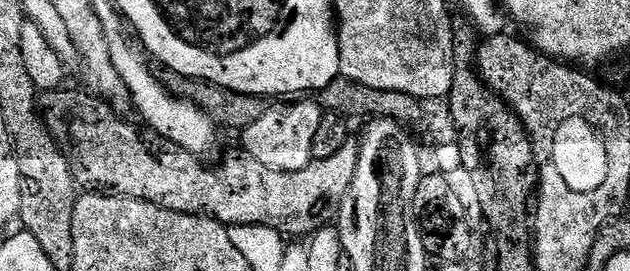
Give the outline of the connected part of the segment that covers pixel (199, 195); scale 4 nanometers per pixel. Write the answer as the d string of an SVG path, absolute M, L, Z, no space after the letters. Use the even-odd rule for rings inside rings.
M60 86L44 91L38 97L39 110L43 121L47 123L47 129L51 131L51 136L59 144L59 151L69 162L69 170L76 185L83 190L137 198L153 206L161 206L165 210L173 210L177 214L207 216L231 228L265 226L277 230L284 238L310 238L338 217L349 194L349 186L353 186L353 178L357 174L360 141L355 138L345 142L345 146L338 150L333 158L324 161L312 159L311 164L305 166L305 170L269 170L269 166L261 166L261 162L257 162L257 158L250 156L246 150L240 151L240 156L229 157L224 164L219 164L216 168L206 168L200 157L176 144L170 144L162 136L142 136L133 125L126 124L114 112L116 109L106 99L67 87Z

